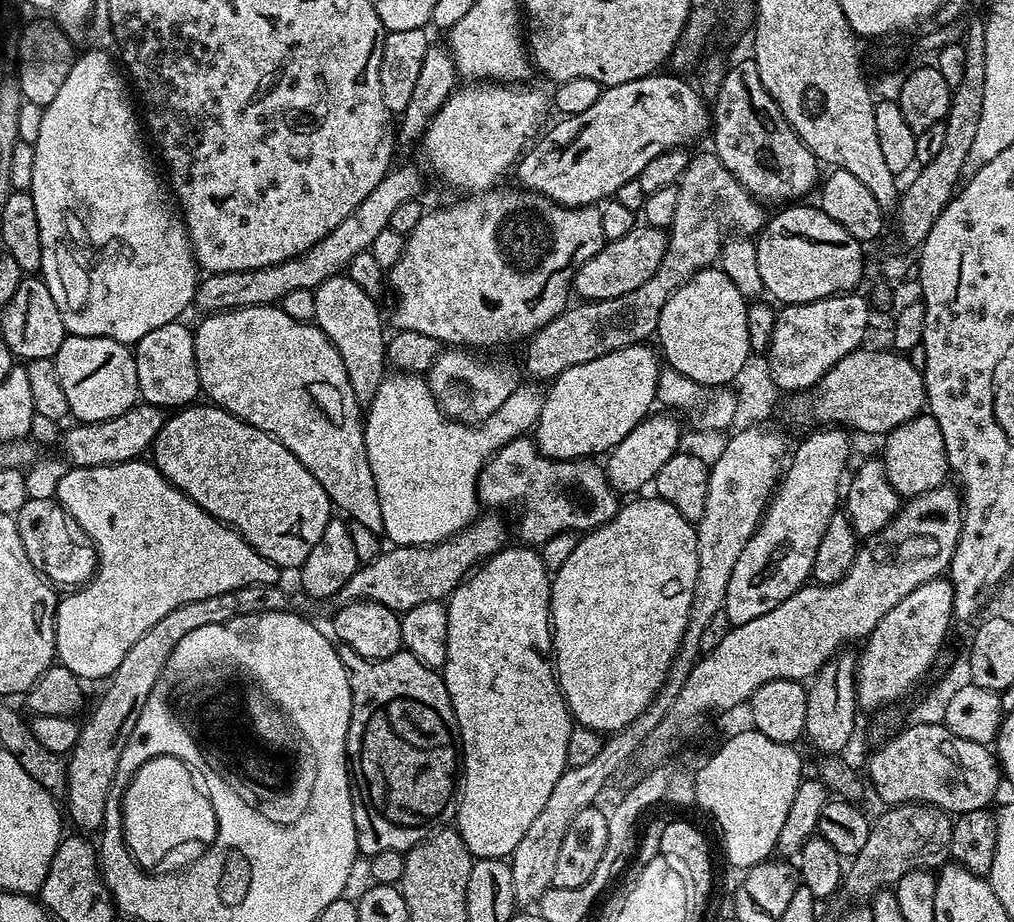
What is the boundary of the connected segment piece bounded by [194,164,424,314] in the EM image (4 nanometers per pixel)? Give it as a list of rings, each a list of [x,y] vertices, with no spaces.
[[[404,164],[401,168],[399,166],[393,167],[384,175],[382,182],[378,182],[378,186],[374,186],[374,190],[370,190],[370,194],[366,194],[362,206],[358,206],[358,210],[354,210],[354,214],[350,214],[350,218],[338,222],[338,226],[334,230],[330,230],[330,234],[326,234],[326,238],[322,238],[317,244],[310,246],[310,250],[306,250],[301,256],[295,256],[286,262],[278,262],[274,266],[262,266],[254,270],[214,272],[205,275],[201,279],[200,285],[196,287],[195,307],[197,309],[200,307],[201,313],[211,314],[214,312],[229,312],[235,308],[245,308],[246,306],[279,305],[280,300],[286,298],[286,294],[291,294],[294,290],[315,290],[322,282],[326,282],[326,278],[341,275],[347,269],[349,262],[358,258],[358,254],[369,251],[374,238],[378,238],[378,234],[382,234],[382,230],[389,227],[388,223],[394,214],[394,210],[398,210],[398,206],[402,206],[402,202],[417,199],[423,188],[424,176],[414,165]]]

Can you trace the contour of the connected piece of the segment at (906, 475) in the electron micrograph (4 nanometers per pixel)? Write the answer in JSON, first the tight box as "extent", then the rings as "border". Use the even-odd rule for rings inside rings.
{"extent":[882,414,950,498],"border":[[[921,414],[910,418],[910,422],[902,422],[902,426],[883,437],[882,444],[886,478],[890,478],[890,486],[894,486],[901,498],[911,498],[945,487],[947,480],[944,479],[950,476],[946,442],[942,442],[942,430],[931,414]]]}

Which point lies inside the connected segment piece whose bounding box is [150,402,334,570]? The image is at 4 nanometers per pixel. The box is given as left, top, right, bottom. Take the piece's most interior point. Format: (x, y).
(244, 477)

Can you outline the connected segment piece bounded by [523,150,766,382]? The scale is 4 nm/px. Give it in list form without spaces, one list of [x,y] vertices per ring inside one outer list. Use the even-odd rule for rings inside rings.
[[[715,151],[693,155],[680,176],[678,203],[674,205],[674,222],[666,229],[668,245],[664,264],[638,290],[622,298],[576,302],[559,312],[527,341],[523,371],[540,382],[548,382],[575,364],[602,358],[631,344],[643,344],[655,333],[662,306],[701,268],[713,267],[729,233],[755,237],[766,223],[765,205],[744,189],[742,182],[722,166]]]

